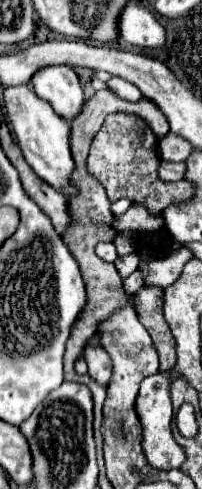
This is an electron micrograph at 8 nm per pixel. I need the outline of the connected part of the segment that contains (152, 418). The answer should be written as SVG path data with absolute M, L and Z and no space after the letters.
M150 375L140 385L140 395L136 399L136 411L142 425L142 451L148 463L156 469L178 469L184 463L184 451L170 433L172 403L168 391L166 375Z

